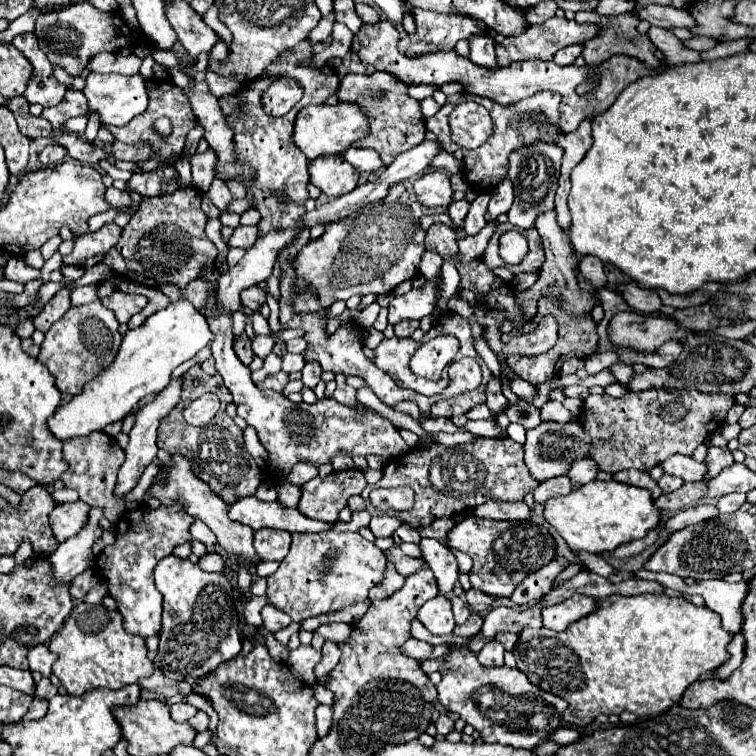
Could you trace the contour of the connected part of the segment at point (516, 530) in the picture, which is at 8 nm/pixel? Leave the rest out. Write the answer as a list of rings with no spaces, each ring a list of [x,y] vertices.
[[[468,515],[448,533],[448,547],[468,553],[474,561],[470,583],[492,597],[510,597],[524,577],[548,565],[556,557],[556,543],[550,531],[534,521],[490,521]]]

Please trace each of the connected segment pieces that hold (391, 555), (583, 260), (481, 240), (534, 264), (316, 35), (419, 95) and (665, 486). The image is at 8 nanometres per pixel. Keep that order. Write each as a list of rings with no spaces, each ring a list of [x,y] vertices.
[[[390,547],[386,551],[386,557],[394,561],[394,567],[396,571],[402,575],[402,577],[408,577],[412,575],[412,571],[420,571],[420,567],[428,567],[428,563],[424,563],[424,559],[414,559],[414,557],[408,557],[400,551],[400,547]]]
[[[580,257],[580,273],[588,279],[588,285],[596,285],[596,291],[606,287],[606,273],[604,265],[598,257]]]
[[[501,214],[495,223],[488,223],[480,233],[476,233],[474,237],[462,237],[458,241],[458,247],[460,247],[460,257],[464,257],[464,261],[470,261],[470,259],[480,259],[494,229],[500,223],[505,223],[508,221],[507,214]]]
[[[524,229],[522,235],[526,235],[528,245],[530,245],[530,251],[528,251],[528,255],[524,257],[524,261],[518,265],[518,269],[512,271],[514,275],[516,275],[516,273],[522,273],[522,271],[526,271],[526,273],[538,271],[538,269],[542,267],[542,263],[544,263],[544,249],[542,249],[538,231],[536,231],[536,229]]]
[[[334,13],[330,17],[322,17],[320,23],[314,27],[314,31],[310,31],[310,35],[306,39],[308,45],[316,47],[316,45],[324,43],[330,37],[330,33],[332,33],[332,25],[334,25]]]
[[[400,83],[400,85],[404,85],[406,91],[408,91],[408,95],[412,99],[418,99],[418,101],[424,99],[424,97],[430,97],[432,91],[438,89],[438,87],[432,87],[432,85],[406,85],[406,83]]]
[[[662,475],[662,477],[658,479],[658,485],[660,485],[662,493],[672,493],[672,491],[676,491],[682,483],[684,483],[684,481],[682,481],[680,477],[674,477],[674,475]]]

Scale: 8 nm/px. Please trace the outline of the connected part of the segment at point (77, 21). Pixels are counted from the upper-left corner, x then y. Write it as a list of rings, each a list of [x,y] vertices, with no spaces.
[[[88,1],[66,7],[64,11],[40,15],[36,19],[34,35],[38,37],[40,49],[46,53],[50,63],[62,65],[70,75],[80,75],[80,71],[86,67],[86,61],[96,53],[114,51],[116,47],[126,47],[134,41],[140,41],[140,35],[136,35],[136,31],[132,31],[118,13],[100,11]]]

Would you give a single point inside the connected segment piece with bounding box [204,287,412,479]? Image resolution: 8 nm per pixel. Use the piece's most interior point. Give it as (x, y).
(291, 432)

